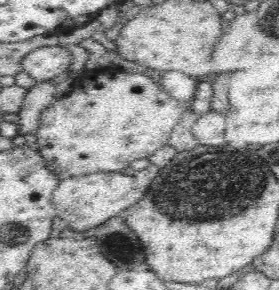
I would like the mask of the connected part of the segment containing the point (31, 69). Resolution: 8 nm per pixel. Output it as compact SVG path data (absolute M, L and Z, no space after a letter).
M46 46L32 50L23 58L23 71L36 81L52 80L70 68L71 53L65 47Z

